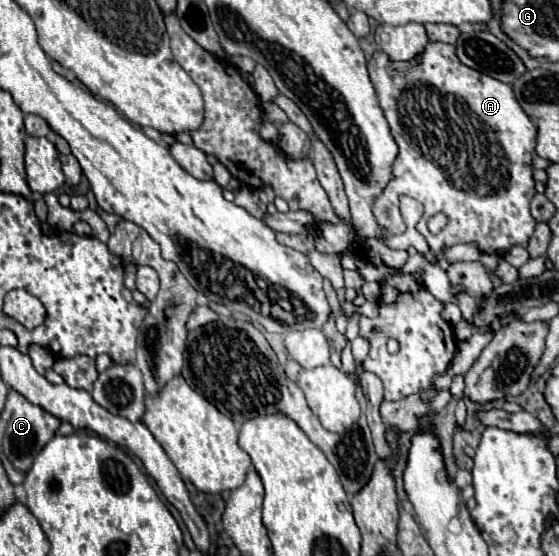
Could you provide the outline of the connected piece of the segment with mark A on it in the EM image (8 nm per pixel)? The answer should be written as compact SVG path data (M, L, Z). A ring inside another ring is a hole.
M427 43L423 53L413 61L393 61L385 51L375 51L369 61L369 75L399 145L399 157L393 163L395 179L389 181L383 195L377 197L373 205L379 227L391 235L405 233L399 197L409 195L425 207L417 231L427 239L431 253L455 243L475 243L481 251L499 255L505 255L513 245L525 247L535 229L535 219L529 213L529 203L535 195L531 177L535 125L517 103L511 85L463 65L455 55L455 47L449 43ZM439 211L445 213L449 221L439 235L433 235L427 229L427 221Z

